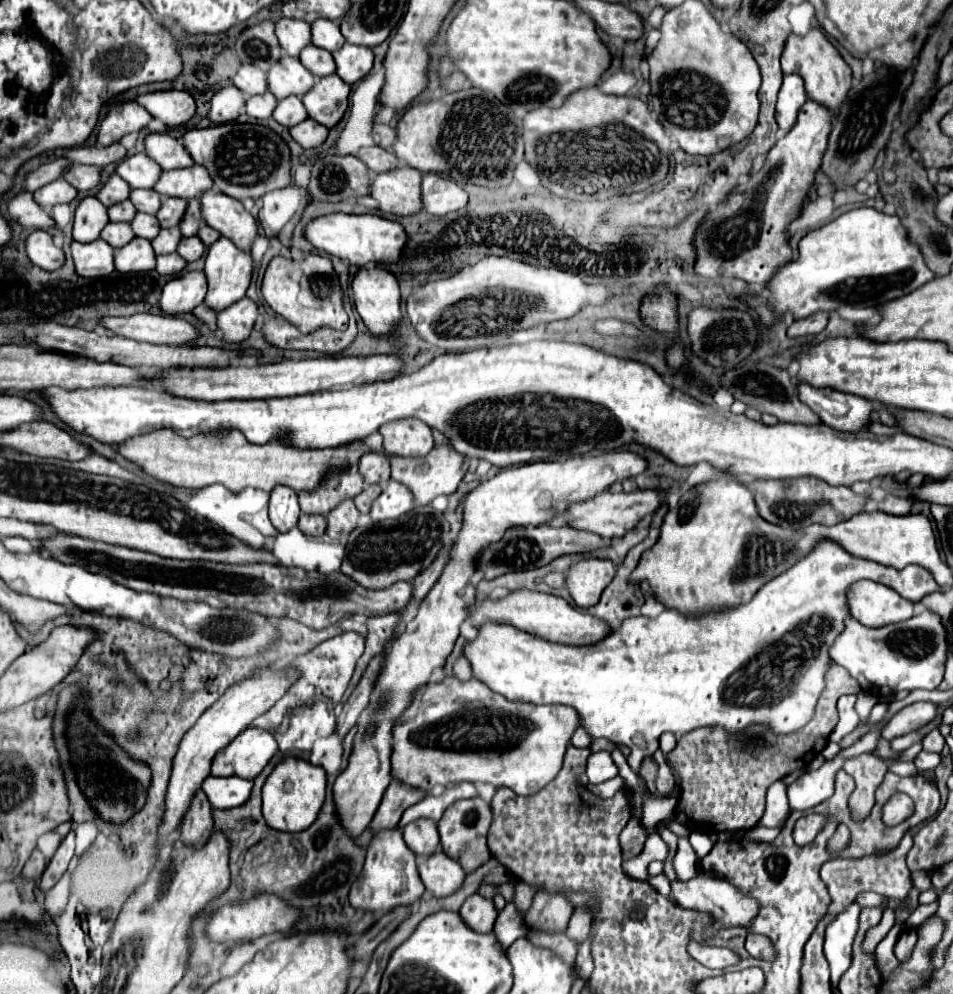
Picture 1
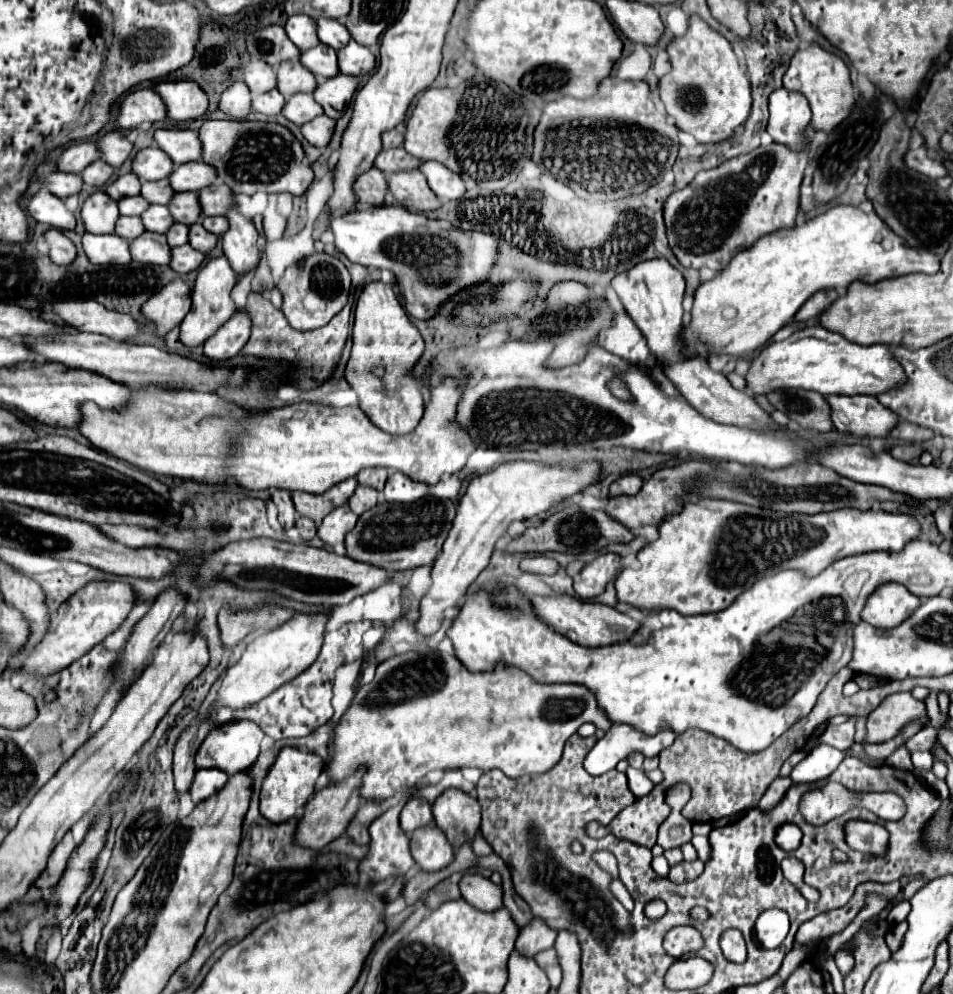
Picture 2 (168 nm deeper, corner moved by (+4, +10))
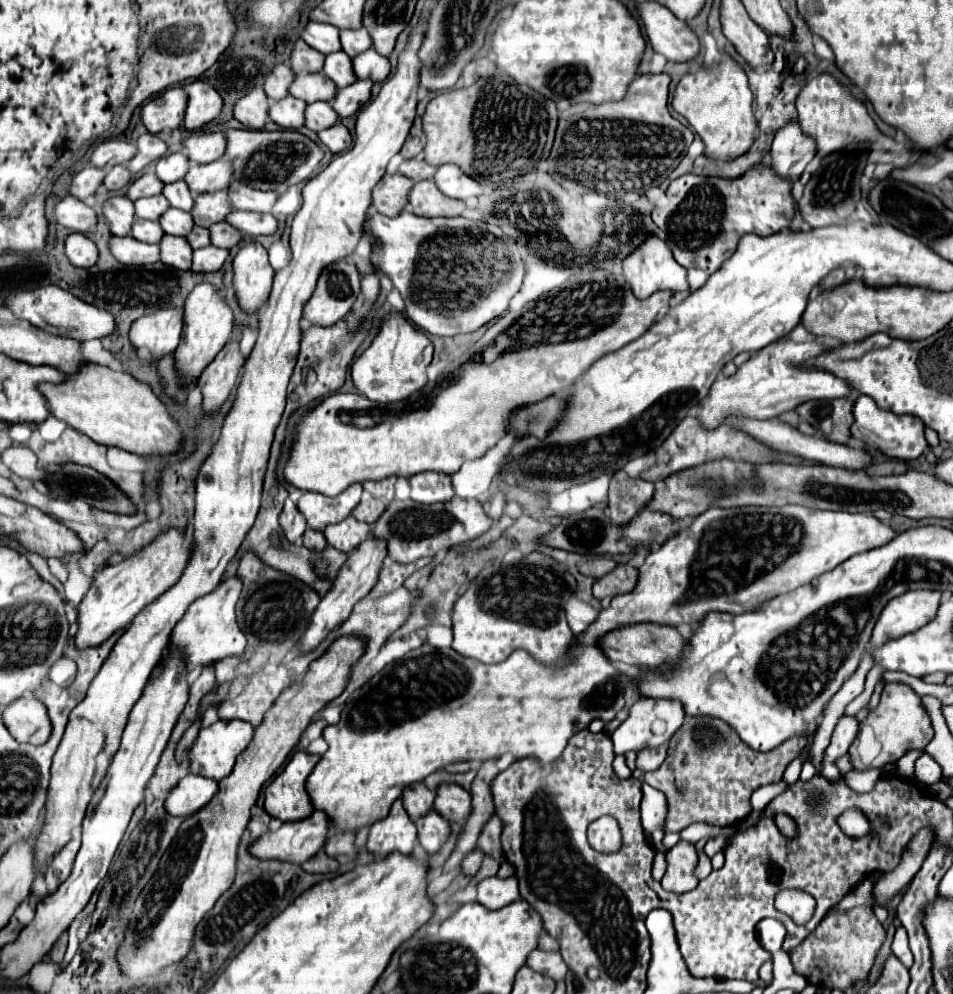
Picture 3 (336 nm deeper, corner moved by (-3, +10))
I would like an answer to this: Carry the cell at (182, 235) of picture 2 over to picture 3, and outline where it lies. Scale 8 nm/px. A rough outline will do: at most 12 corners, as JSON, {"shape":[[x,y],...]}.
{"shape":[[195,226],[187,242],[191,248],[209,244],[209,230]]}

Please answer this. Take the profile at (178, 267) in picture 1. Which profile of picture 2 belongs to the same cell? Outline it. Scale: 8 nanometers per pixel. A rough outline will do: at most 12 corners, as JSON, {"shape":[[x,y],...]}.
{"shape":[[190,244],[172,248],[172,270],[198,270],[206,254]]}

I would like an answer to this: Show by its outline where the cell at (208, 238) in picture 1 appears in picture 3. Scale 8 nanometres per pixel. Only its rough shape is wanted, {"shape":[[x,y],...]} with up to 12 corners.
{"shape":[[229,212],[225,222],[249,238],[273,234],[271,214]]}

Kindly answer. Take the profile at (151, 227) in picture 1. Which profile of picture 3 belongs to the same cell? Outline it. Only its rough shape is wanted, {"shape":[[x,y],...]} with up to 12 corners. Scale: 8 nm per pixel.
{"shape":[[167,208],[159,218],[165,234],[185,236],[193,228],[189,212]]}

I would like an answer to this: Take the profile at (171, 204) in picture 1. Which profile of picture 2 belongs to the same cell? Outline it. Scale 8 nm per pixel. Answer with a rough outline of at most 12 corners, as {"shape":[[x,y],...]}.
{"shape":[[180,192],[168,204],[176,222],[200,222],[198,192]]}

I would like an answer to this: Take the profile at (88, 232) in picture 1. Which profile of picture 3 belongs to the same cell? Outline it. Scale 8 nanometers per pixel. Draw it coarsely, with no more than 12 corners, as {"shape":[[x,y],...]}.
{"shape":[[113,196],[103,216],[113,236],[127,236],[135,220],[133,202]]}

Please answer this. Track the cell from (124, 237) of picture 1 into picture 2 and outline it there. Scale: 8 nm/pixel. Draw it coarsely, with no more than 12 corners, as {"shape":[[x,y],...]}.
{"shape":[[120,216],[116,222],[118,236],[126,240],[142,234],[138,216]]}

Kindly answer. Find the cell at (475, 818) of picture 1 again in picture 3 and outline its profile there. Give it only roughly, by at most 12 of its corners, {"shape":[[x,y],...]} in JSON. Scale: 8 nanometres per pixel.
{"shape":[[457,784],[437,790],[435,810],[449,822],[465,822],[471,794]]}

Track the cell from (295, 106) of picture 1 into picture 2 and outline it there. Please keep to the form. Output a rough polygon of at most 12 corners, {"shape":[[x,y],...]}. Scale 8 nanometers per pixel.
{"shape":[[294,94],[282,114],[302,126],[324,114],[312,94]]}

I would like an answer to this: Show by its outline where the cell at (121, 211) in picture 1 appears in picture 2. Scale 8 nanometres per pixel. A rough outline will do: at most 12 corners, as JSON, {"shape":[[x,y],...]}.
{"shape":[[142,196],[122,198],[120,214],[140,216],[150,202]]}

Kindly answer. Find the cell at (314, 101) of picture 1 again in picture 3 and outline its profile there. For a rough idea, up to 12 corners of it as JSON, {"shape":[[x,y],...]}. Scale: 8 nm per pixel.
{"shape":[[357,78],[339,88],[333,110],[341,118],[357,114],[371,98],[373,82]]}

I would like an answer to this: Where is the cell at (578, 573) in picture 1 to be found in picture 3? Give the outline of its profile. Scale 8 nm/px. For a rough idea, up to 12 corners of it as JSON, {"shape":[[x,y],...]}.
{"shape":[[617,564],[595,580],[593,596],[611,600],[633,590],[637,568]]}

